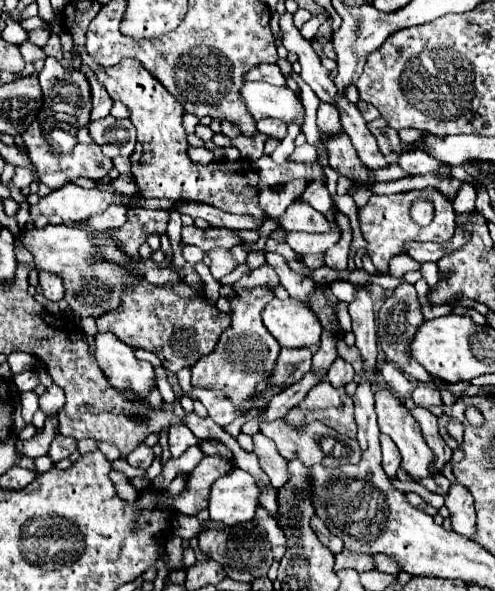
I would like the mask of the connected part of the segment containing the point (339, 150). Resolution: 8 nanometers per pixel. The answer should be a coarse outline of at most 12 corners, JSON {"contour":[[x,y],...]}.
{"contour":[[349,136],[329,138],[329,166],[359,184],[397,180],[401,168],[369,170]]}

